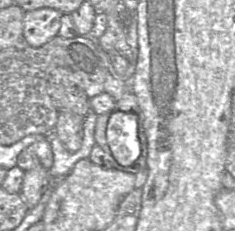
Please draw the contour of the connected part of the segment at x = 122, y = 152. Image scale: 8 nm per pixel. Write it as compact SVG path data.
M113 111L107 123L106 140L114 160L119 165L132 165L141 153L137 115L132 112Z

